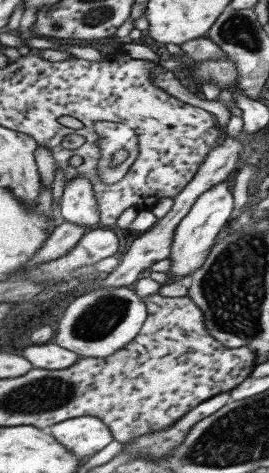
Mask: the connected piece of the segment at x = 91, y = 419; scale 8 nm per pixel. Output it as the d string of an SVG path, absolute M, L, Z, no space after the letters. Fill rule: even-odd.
M94 415L67 418L46 430L76 456L90 456L113 441L108 427Z

